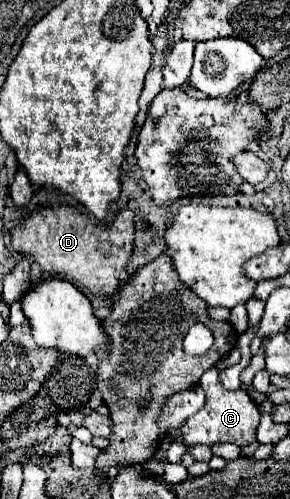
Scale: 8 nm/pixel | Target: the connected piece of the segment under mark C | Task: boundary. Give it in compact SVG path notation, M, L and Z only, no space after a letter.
M210 368L202 374L199 386L205 391L206 404L184 422L184 426L180 428L182 440L170 442L170 446L166 450L166 462L170 462L170 464L178 464L182 454L192 444L212 446L216 442L232 442L238 446L246 446L246 444L256 442L256 428L260 424L260 414L258 414L258 406L250 400L250 396L244 390L234 390L234 392L224 390L216 368Z

